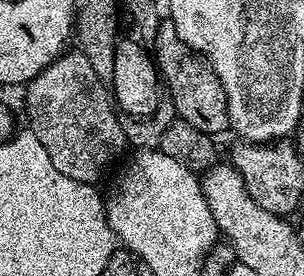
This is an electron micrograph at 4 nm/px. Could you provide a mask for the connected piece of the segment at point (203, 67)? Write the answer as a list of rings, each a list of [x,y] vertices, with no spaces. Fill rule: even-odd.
[[[170,18],[161,19],[156,25],[155,53],[156,66],[164,85],[170,90],[177,117],[213,138],[219,137],[219,132],[227,133],[230,125],[226,90],[222,90],[222,82],[208,61],[199,52],[193,52],[190,46],[186,46],[182,38],[178,38],[178,30],[174,30],[174,22]]]

